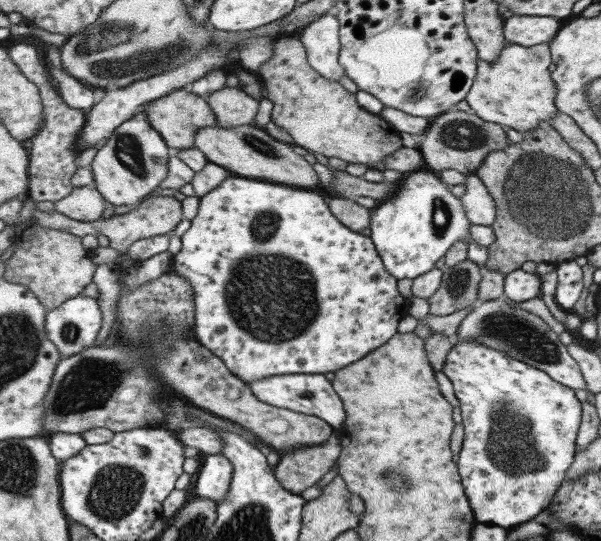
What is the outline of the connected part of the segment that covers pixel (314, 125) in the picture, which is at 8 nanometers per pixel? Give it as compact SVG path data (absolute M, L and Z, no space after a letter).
M284 35L276 38L272 44L272 55L255 72L259 83L266 90L266 98L272 102L270 113L272 123L282 128L292 138L292 145L304 148L308 152L318 152L327 158L340 158L348 164L366 164L371 169L381 172L384 168L382 158L391 154L394 150L403 147L399 139L399 133L378 114L364 111L355 102L353 93L345 91L338 82L322 78L307 64L304 46L295 35Z

